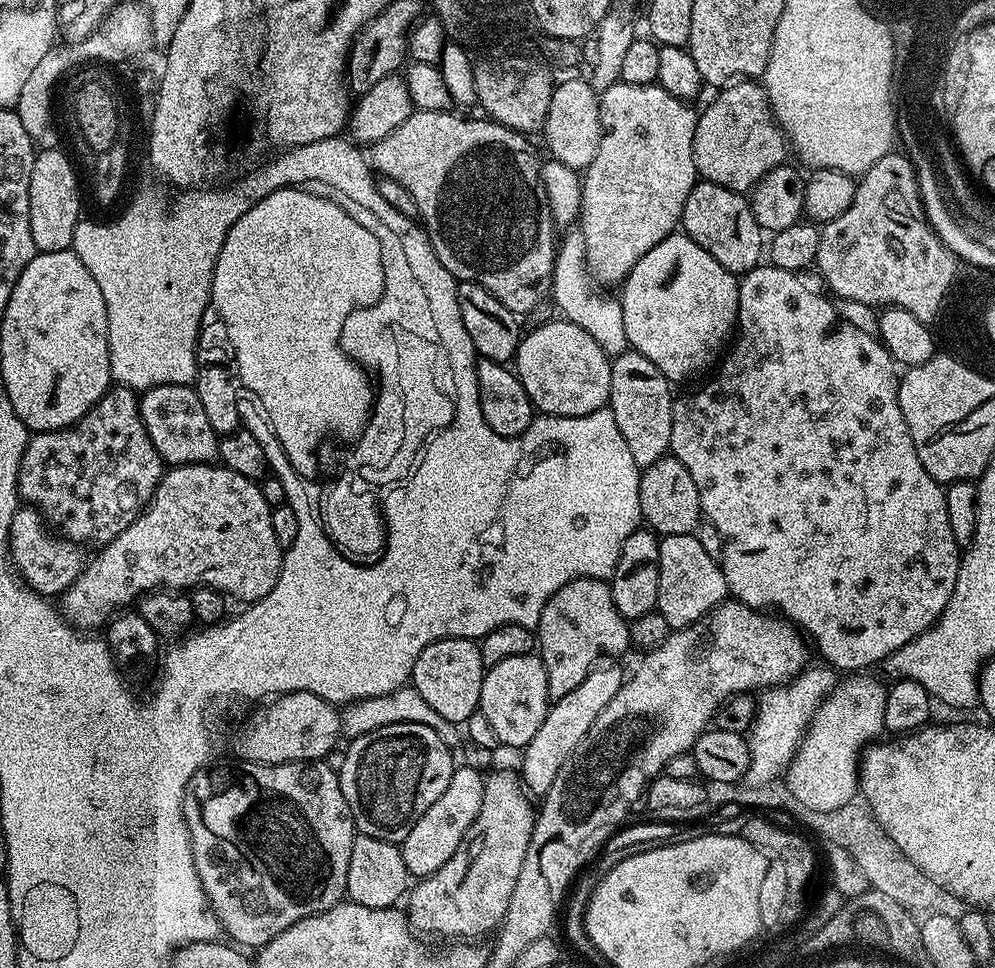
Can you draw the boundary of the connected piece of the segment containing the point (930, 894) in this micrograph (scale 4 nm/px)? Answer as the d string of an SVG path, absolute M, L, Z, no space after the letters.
M855 800L838 810L830 811L801 809L799 814L805 826L816 834L826 852L832 872L832 886L845 894L845 897L857 896L868 885L889 895L894 902L901 903L917 924L936 916L958 920L968 910L964 900L934 885L924 872L910 862L863 803Z

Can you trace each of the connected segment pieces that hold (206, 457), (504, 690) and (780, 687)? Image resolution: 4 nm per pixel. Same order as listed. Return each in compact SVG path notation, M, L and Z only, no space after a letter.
M163 384L147 388L139 397L142 426L146 426L146 434L150 434L150 442L154 442L154 450L164 459L165 465L178 464L210 464L217 459L220 441L214 426L206 419L206 409L198 399L195 387L186 384Z
M539 655L505 658L484 673L480 707L478 711L486 714L496 735L497 745L523 750L538 734L538 726L546 718L549 706L548 687L546 686L546 666Z
M809 666L788 683L777 684L775 688L766 688L759 693L756 719L753 720L746 736L748 742L746 780L749 785L779 780L787 773L788 763L794 758L808 723L814 718L824 697L838 683L837 673L831 667L819 667Z

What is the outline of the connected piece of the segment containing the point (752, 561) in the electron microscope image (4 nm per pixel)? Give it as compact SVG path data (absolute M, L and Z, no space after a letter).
M770 262L761 263L759 266L751 268L749 272L743 273L739 277L740 293L738 294L736 329L734 332L736 345L733 346L732 353L730 353L730 348L727 355L723 357L722 363L719 365L719 368L721 367L720 373L713 380L706 381L693 396L677 395L673 399L672 425L670 426L670 452L671 455L678 458L678 462L682 462L682 466L686 466L686 470L690 470L690 478L694 478L694 486L698 486L698 498L700 499L700 510L703 519L707 523L713 524L718 530L720 537L724 540L722 567L724 577L728 583L729 593L746 606L757 610L775 610L783 619L795 624L801 633L814 645L815 651L816 648L820 651L820 656L824 659L821 661L825 665L831 666L836 670L841 670L840 668L852 668L848 670L868 670L871 664L872 667L879 665L880 661L886 659L890 654L894 654L894 650L906 646L906 642L910 642L916 636L921 636L927 628L931 628L939 620L941 614L944 613L944 607L950 602L950 594L954 590L954 582L958 578L962 548L961 545L956 543L954 534L950 534L950 517L946 515L944 488L934 478L930 478L930 474L926 474L926 466L922 466L922 462L918 462L918 450L914 450L914 442L910 438L910 430L902 418L902 410L898 406L900 382L896 361L893 360L891 354L886 351L883 344L880 343L875 335L863 333L862 330L858 330L857 327L844 321L835 312L833 301L827 295L824 295L825 297L819 296L814 289L807 288L800 279L801 277L797 273L775 268Z

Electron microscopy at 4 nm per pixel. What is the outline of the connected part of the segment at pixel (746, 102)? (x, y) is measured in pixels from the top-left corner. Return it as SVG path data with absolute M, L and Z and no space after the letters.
M751 79L737 80L720 92L696 118L694 166L700 180L709 180L741 194L755 188L770 170L785 163L790 145L780 130L763 87Z

